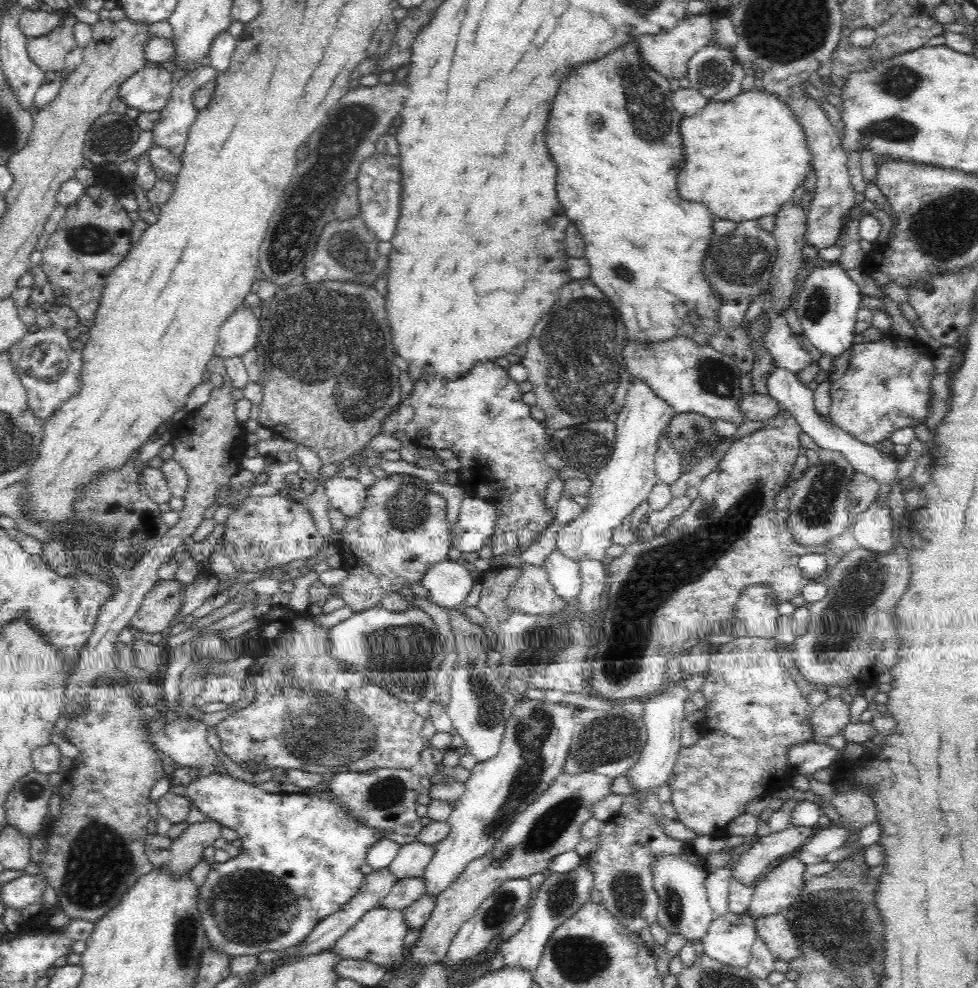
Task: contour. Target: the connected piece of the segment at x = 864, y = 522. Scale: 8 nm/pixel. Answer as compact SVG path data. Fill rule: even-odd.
M876 503L862 511L853 524L853 535L864 549L876 554L893 550L892 523L888 504L880 507Z

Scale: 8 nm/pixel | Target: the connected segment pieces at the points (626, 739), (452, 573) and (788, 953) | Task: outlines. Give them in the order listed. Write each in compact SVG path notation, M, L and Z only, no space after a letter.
M614 706L608 710L576 710L573 717L575 725L572 743L564 761L562 773L574 774L594 771L596 774L614 780L639 760L648 740L642 716L629 714L627 710Z
M452 560L437 562L424 572L422 578L422 587L428 593L428 600L449 610L462 606L472 585L469 570L464 568L462 562Z
M785 913L754 919L756 934L768 947L775 960L790 962L798 954L794 933L790 930Z

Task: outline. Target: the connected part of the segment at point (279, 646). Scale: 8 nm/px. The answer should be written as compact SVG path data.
M274 605L273 608L259 621L257 627L260 629L259 638L262 640L258 644L258 656L259 658L253 658L252 664L248 668L248 677L252 678L252 684L256 691L256 697L254 701L248 704L245 708L238 710L231 714L229 717L221 720L216 726L216 732L219 736L221 743L220 749L232 760L236 762L240 768L246 770L246 762L252 764L252 762L258 762L262 764L264 768L290 768L298 769L306 772L312 772L316 774L326 774L326 772L364 772L366 770L380 769L380 768L394 768L394 769L410 769L414 764L421 762L421 752L425 747L434 750L446 750L449 746L452 737L449 733L438 732L431 736L429 739L425 739L421 735L422 728L427 720L431 720L431 716L423 717L414 711L412 703L404 702L399 698L390 695L388 691L382 689L382 687L370 684L366 681L362 675L352 673L347 665L344 665L340 660L332 658L332 643L330 643L330 629L326 626L317 625L315 617L321 613L316 608L310 608L305 611L293 611L288 606Z

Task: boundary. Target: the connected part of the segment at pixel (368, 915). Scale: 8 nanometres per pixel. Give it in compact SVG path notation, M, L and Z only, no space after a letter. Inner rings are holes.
M378 906L366 911L356 921L352 928L348 929L333 946L337 956L344 959L370 961L380 966L389 967L403 957L406 952L404 937L409 932L404 911L397 908Z

